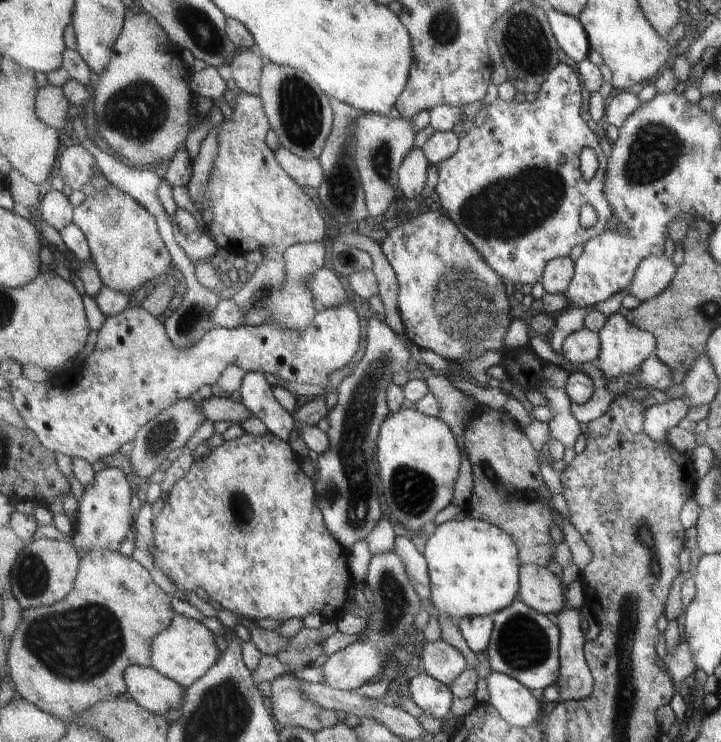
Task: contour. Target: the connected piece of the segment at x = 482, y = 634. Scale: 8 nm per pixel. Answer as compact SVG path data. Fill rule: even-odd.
M521 598L511 607L490 617L466 617L458 621L468 644L476 654L488 652L494 671L523 682L530 690L548 690L558 685L561 677L561 628L554 617L549 617Z

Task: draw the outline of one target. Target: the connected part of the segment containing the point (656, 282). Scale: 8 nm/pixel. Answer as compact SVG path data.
M664 254L647 256L639 265L634 282L624 292L638 298L641 302L658 296L669 284L675 275L675 267Z

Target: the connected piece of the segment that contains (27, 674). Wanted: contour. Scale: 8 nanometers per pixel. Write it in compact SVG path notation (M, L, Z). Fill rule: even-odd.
M94 549L93 551L85 552L82 555L80 574L76 588L66 600L56 603L55 605L37 609L25 609L23 612L22 624L18 632L14 635L9 650L9 666L12 672L11 678L15 682L17 690L24 698L27 698L30 702L42 708L42 710L56 715L63 721L74 721L77 717L80 717L83 712L95 707L99 702L119 699L120 696L124 696L126 692L129 693L129 686L125 674L132 665L154 667L152 666L154 641L160 633L163 633L165 630L168 630L169 626L172 626L176 613L173 602L171 601L171 596L163 588L158 586L156 579L150 574L150 570L143 564L140 564L135 557L130 558L122 554L122 552L111 551L110 549Z

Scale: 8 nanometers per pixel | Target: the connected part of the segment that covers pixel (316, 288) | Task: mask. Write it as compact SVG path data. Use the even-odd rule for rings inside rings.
M330 267L319 270L309 283L318 312L348 301L348 294L342 280L334 270L330 270Z

